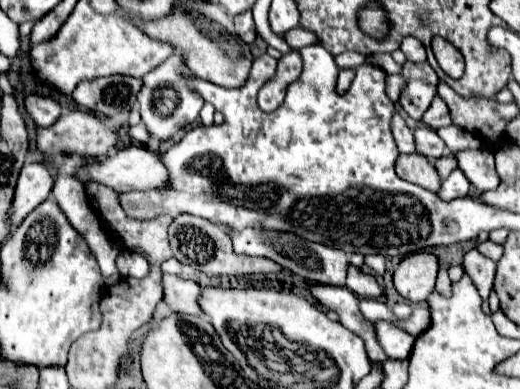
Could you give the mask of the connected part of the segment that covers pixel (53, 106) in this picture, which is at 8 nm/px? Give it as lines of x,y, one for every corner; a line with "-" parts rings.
39,93
29,95
25,99
25,109
27,109
27,113
33,117
33,121
39,127
53,125
59,119
59,115
61,115
61,105
55,99
39,95

